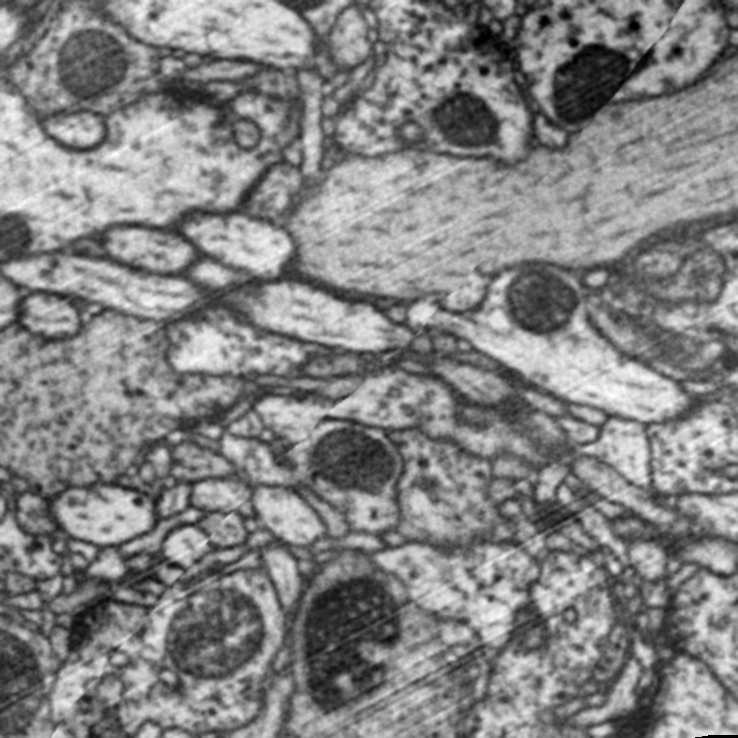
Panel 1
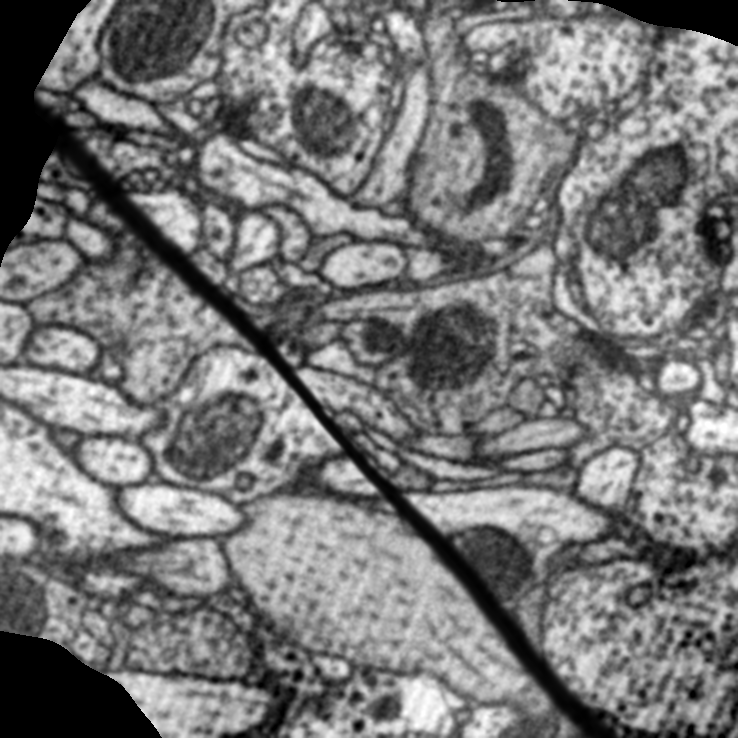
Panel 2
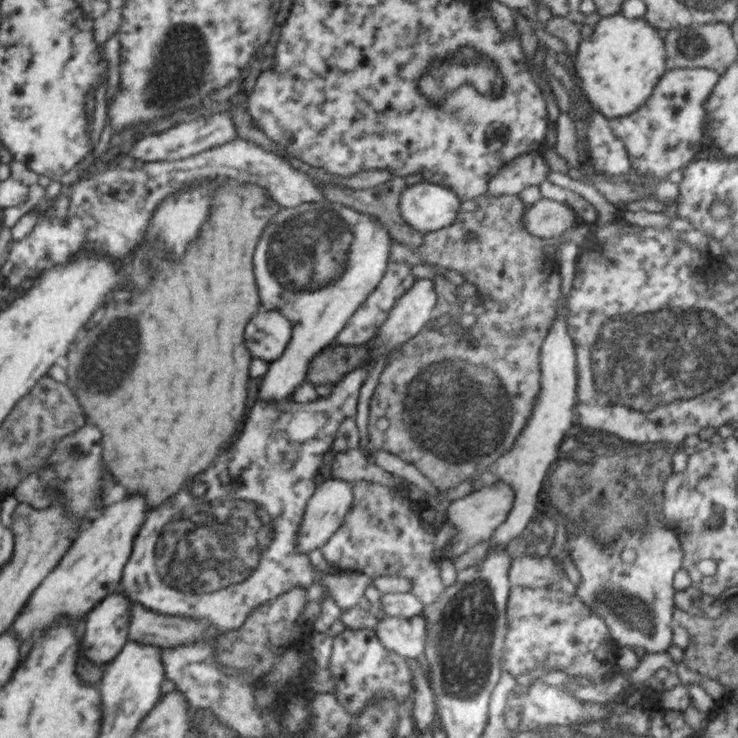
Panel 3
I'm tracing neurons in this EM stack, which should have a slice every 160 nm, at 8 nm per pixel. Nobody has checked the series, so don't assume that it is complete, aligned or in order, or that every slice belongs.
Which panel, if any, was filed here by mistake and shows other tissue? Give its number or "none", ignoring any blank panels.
none

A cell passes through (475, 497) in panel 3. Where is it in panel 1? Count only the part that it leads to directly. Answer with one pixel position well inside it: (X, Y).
(286, 515)

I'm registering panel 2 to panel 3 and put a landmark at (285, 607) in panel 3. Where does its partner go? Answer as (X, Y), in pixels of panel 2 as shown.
(218, 331)

